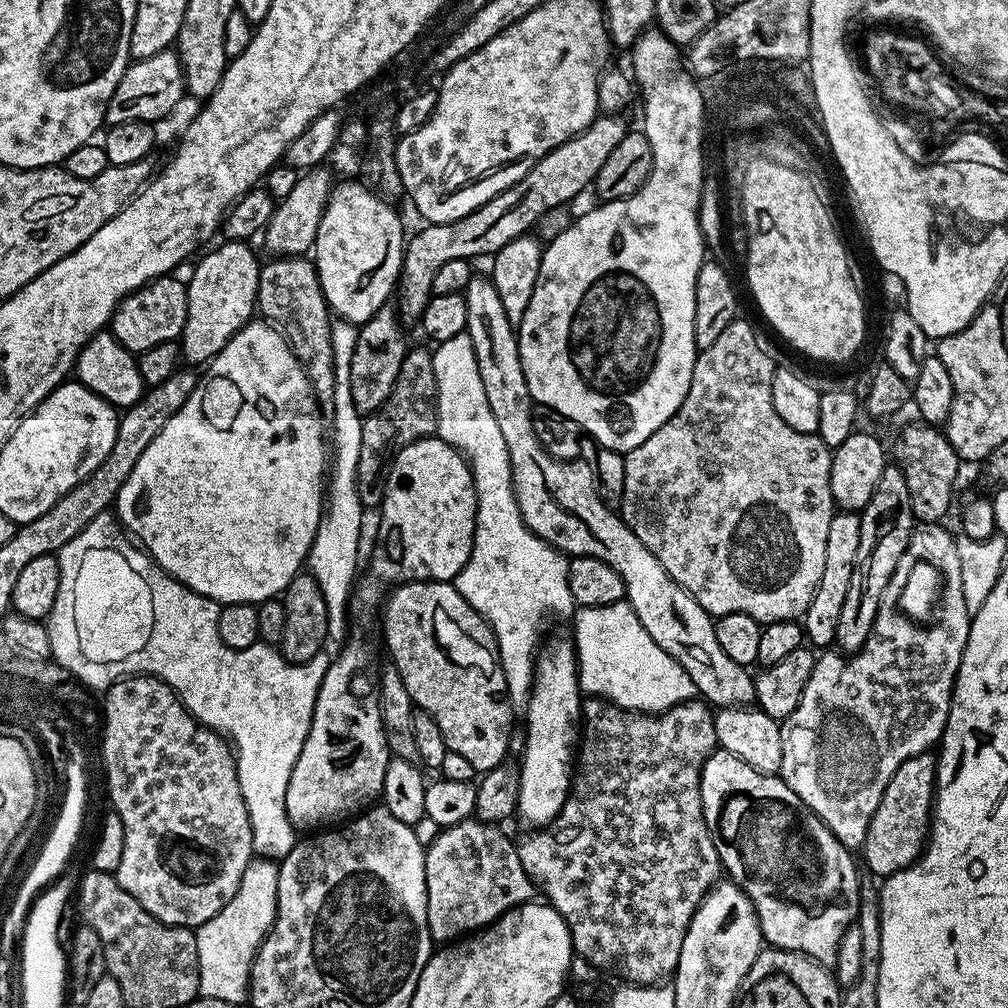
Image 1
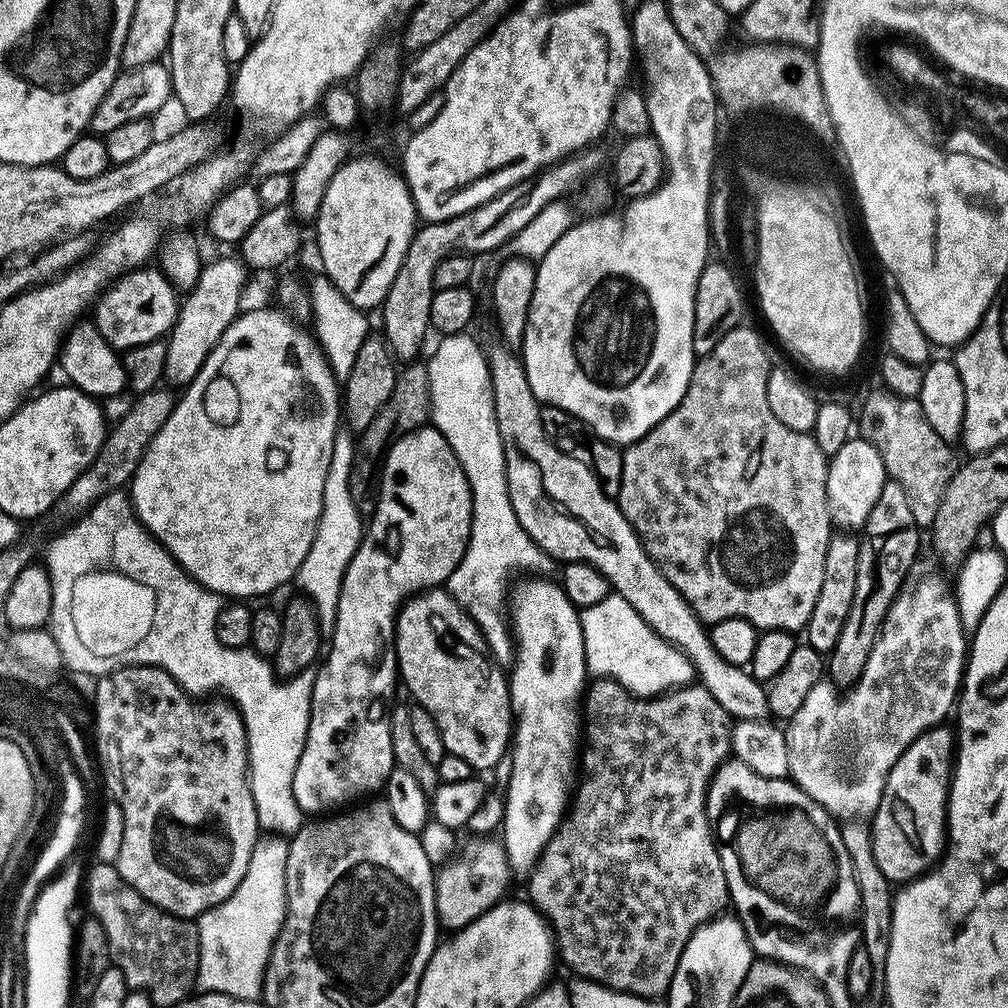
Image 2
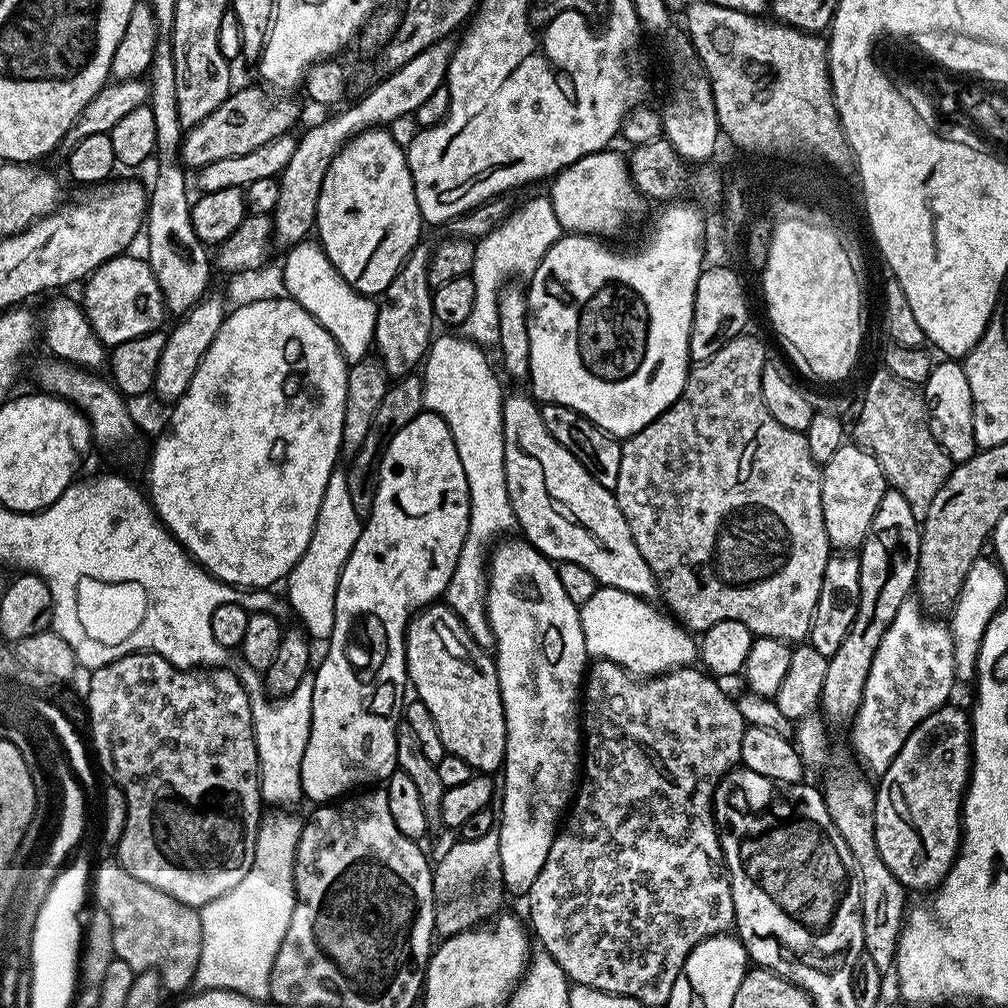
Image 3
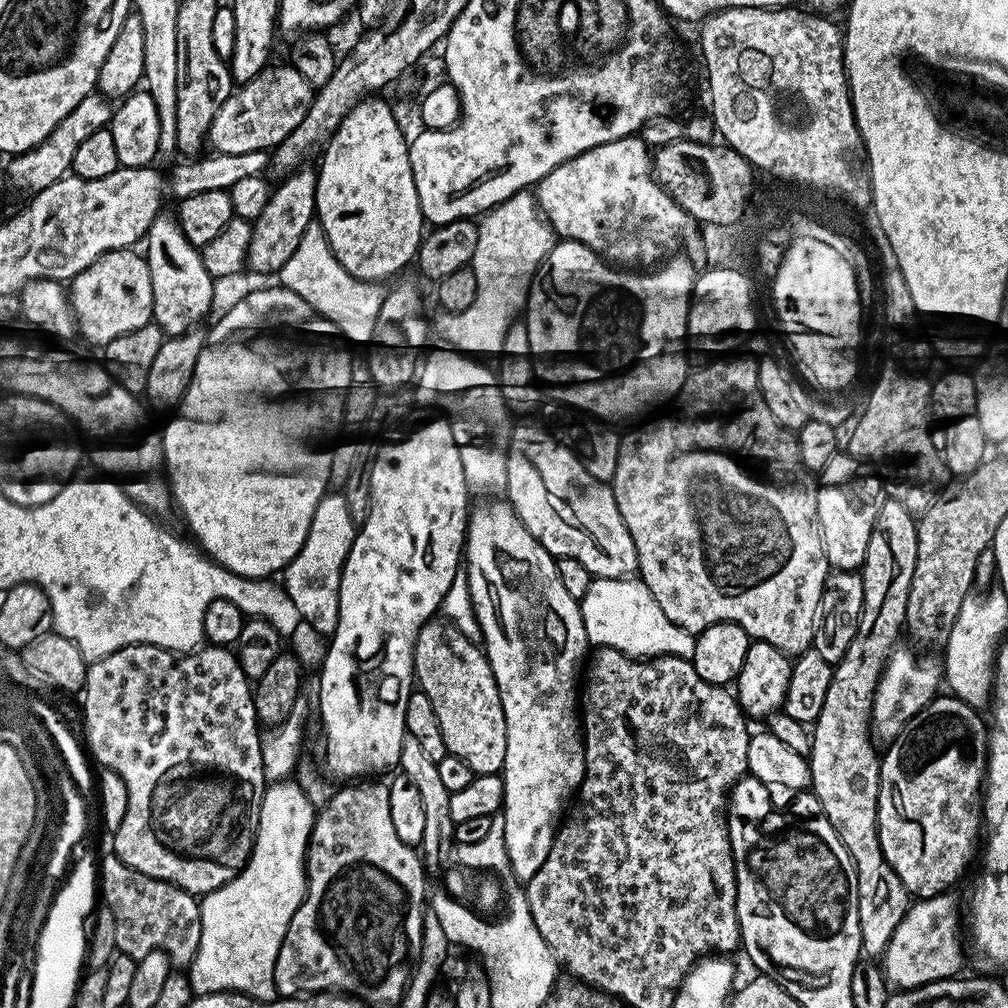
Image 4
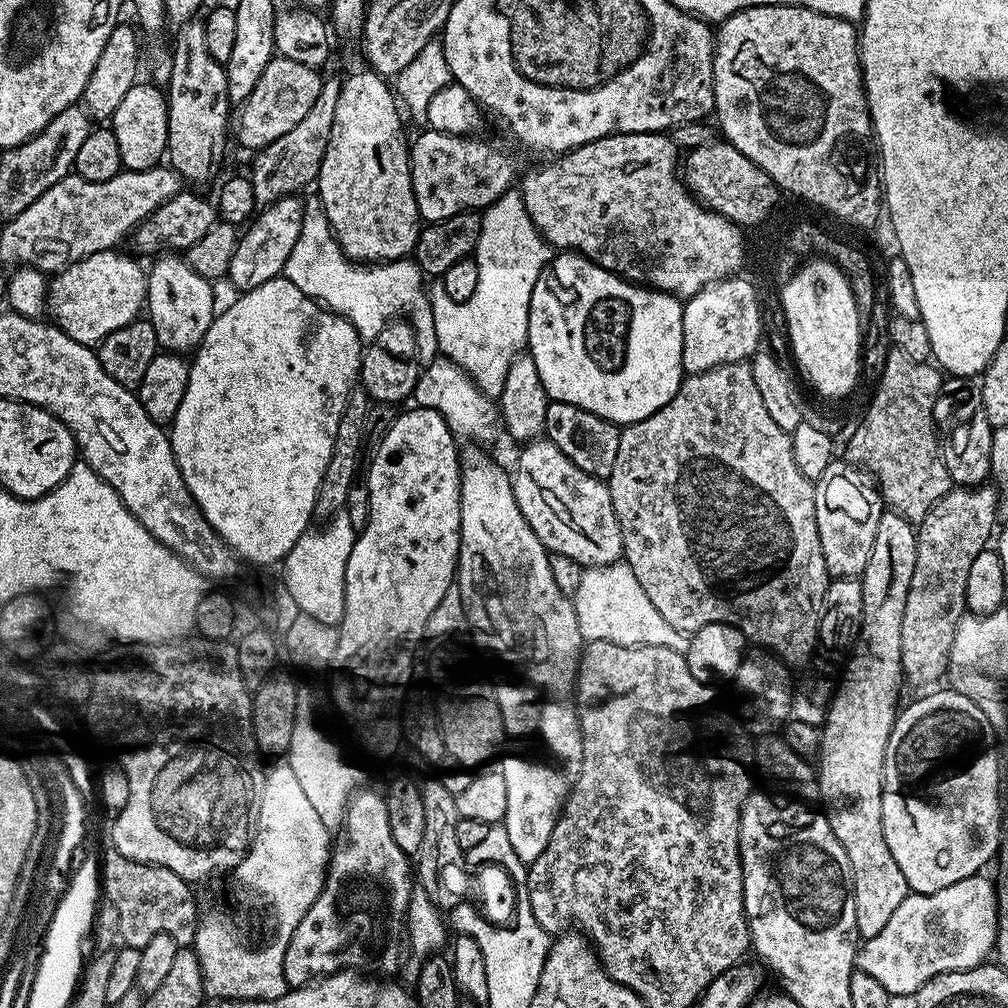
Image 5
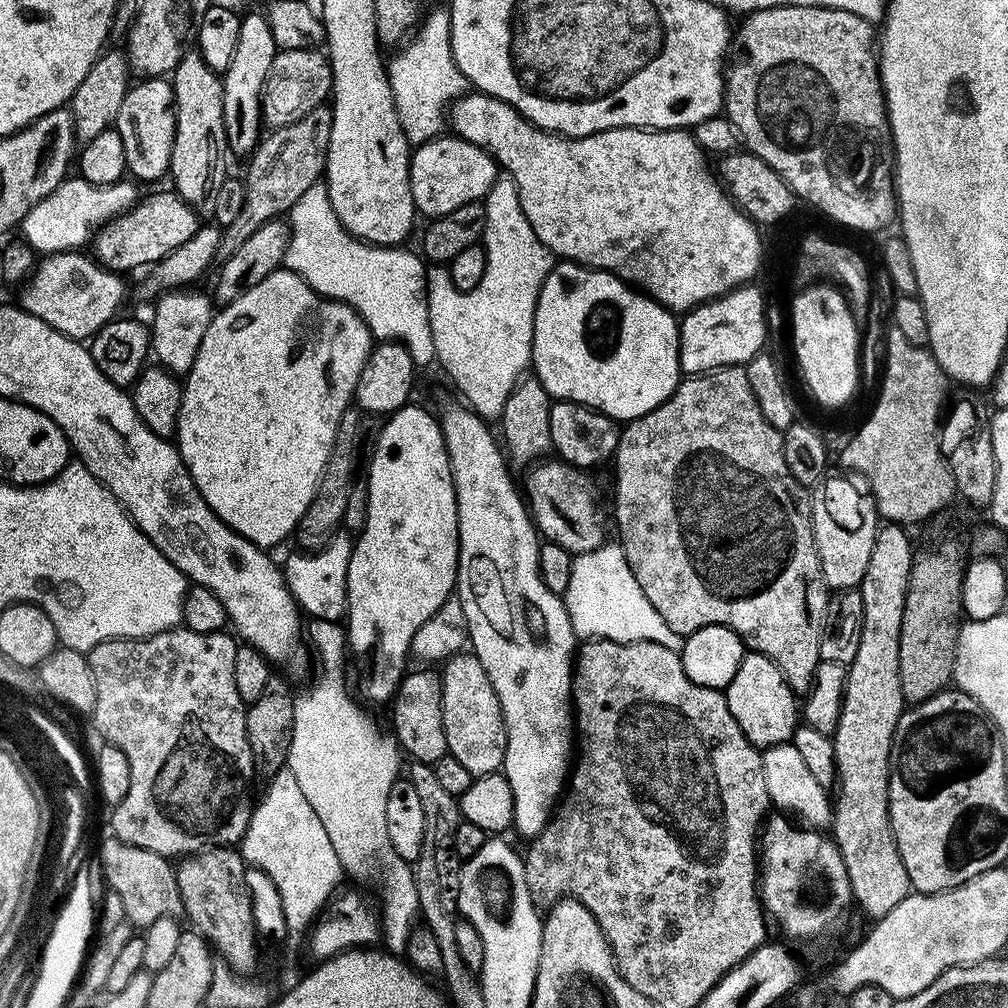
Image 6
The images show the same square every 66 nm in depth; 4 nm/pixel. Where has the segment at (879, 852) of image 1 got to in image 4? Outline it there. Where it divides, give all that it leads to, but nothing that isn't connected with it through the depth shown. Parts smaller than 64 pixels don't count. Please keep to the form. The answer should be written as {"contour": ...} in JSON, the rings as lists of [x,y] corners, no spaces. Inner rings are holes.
{"contour":[[[937,695],[883,749],[878,794],[880,845],[886,862],[913,897],[947,893],[968,863],[977,859],[990,731],[985,717],[980,716],[957,696]]]}

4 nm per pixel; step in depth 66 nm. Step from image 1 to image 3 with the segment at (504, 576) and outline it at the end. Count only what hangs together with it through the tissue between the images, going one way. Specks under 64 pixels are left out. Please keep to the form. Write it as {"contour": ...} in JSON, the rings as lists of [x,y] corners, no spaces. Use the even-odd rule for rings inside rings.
{"contour":[[[460,334],[444,335],[448,336],[437,335],[433,339],[422,364],[424,407],[427,411],[438,413],[446,426],[450,426],[462,470],[466,470],[468,537],[458,554],[458,562],[454,566],[454,574],[444,591],[443,599],[454,610],[454,614],[462,618],[472,637],[485,650],[492,650],[496,647],[496,639],[488,617],[486,565],[489,563],[490,549],[494,542],[508,534],[503,532],[517,527],[516,515],[512,512],[512,503],[508,497],[504,469],[502,414],[506,392],[505,389],[500,389],[501,377],[498,372],[496,377],[491,362],[484,357],[485,349],[481,345],[472,343]]]}

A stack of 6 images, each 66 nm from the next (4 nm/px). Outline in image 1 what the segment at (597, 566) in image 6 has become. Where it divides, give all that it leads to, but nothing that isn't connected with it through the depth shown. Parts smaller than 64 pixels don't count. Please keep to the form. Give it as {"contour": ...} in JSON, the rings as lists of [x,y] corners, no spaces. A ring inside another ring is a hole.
{"contour":[[[626,602],[597,608],[577,607],[575,611],[574,647],[581,693],[603,698],[626,712],[645,714],[665,712],[697,695],[690,674],[652,641],[642,622],[638,622],[638,614]]]}

